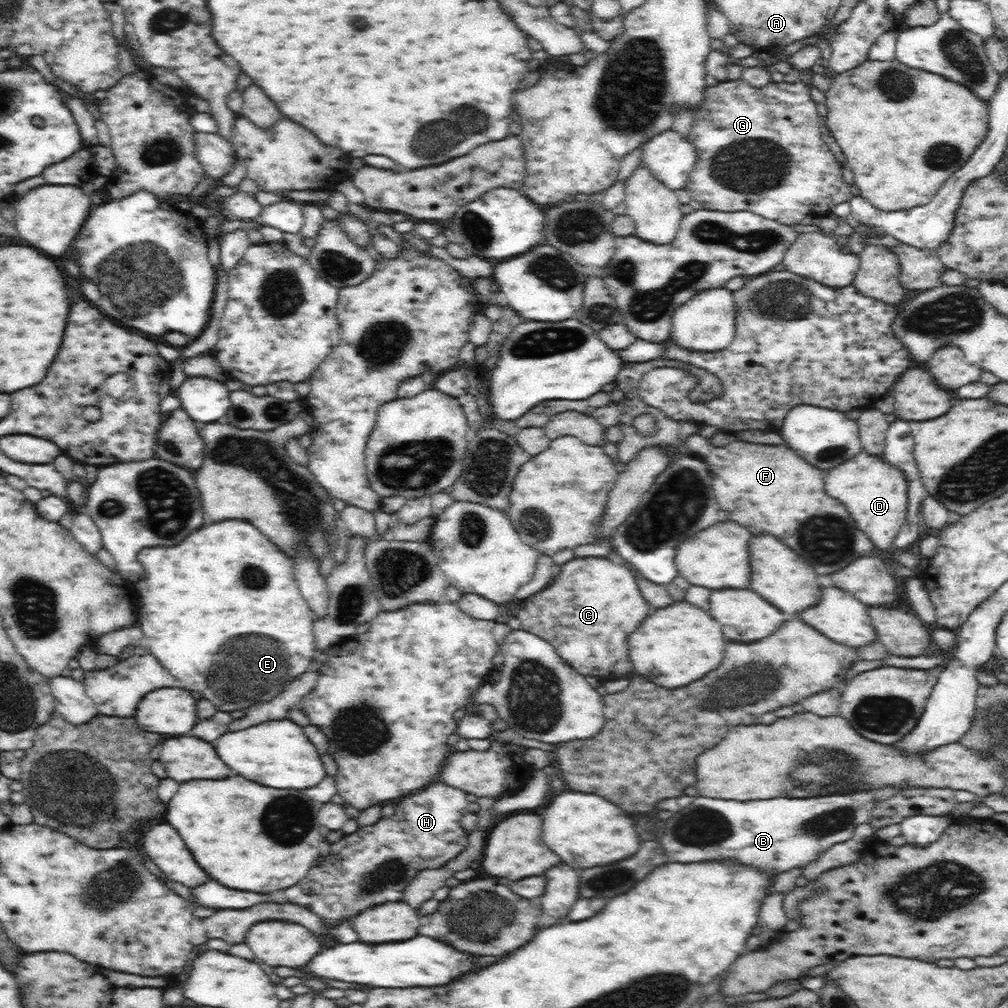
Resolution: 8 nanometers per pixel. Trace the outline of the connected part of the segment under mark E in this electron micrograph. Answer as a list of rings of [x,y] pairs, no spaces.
[[[224,520],[210,526],[204,526],[196,532],[192,532],[188,538],[184,538],[178,546],[156,546],[142,550],[137,559],[142,562],[146,576],[136,581],[136,596],[140,597],[141,612],[140,626],[144,632],[144,642],[150,648],[150,654],[154,655],[166,670],[170,671],[177,680],[184,682],[186,690],[202,692],[202,698],[212,700],[218,710],[245,710],[249,706],[268,702],[273,696],[282,692],[292,679],[299,674],[305,673],[314,656],[314,622],[319,618],[309,605],[308,599],[300,592],[297,580],[295,579],[292,561],[288,553],[280,545],[268,540],[265,534],[258,532],[254,526],[240,522],[240,520]]]

